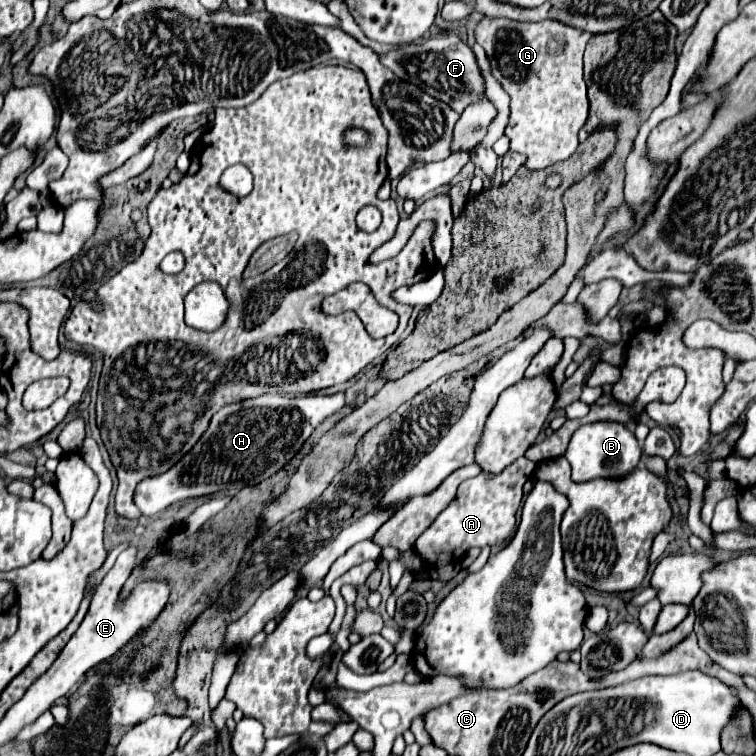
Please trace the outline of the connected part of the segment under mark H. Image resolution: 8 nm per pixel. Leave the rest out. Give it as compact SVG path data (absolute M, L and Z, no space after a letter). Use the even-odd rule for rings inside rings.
M268 393L254 399L242 399L224 405L214 417L210 419L208 429L198 439L198 443L166 473L146 477L138 483L134 491L134 503L146 517L154 517L158 513L164 513L172 503L192 499L192 497L204 497L212 495L216 491L240 491L246 485L258 485L260 481L272 477L278 473L304 445L304 441L312 435L312 431L330 415L338 413L346 405L344 393L334 395L280 395L280 393Z

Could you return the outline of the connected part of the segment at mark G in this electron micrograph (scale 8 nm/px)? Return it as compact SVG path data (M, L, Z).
M484 17L476 27L476 41L494 63L490 65L492 75L512 99L510 123L504 135L510 139L512 151L526 155L524 167L530 171L564 161L578 149L578 133L590 109L582 77L582 55L588 39L588 33L550 19L520 23Z

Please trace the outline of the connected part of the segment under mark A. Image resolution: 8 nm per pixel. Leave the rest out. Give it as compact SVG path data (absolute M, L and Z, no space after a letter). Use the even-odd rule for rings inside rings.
M520 457L500 473L480 473L460 483L456 499L418 537L414 551L430 567L442 567L452 561L458 563L462 555L472 547L504 547L516 531L516 511L522 503L522 487L534 469L534 461Z

